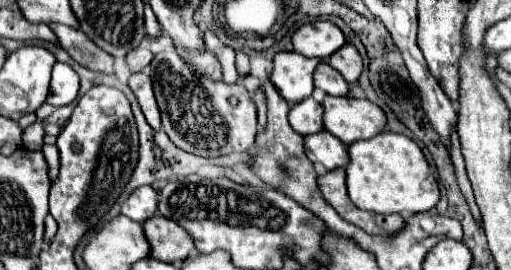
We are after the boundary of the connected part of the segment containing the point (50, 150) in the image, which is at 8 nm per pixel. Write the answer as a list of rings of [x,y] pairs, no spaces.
[[[43,145],[41,151],[43,151],[47,163],[51,165],[51,167],[49,167],[49,171],[51,171],[51,179],[55,179],[57,173],[59,173],[59,151],[57,151],[55,145]]]

